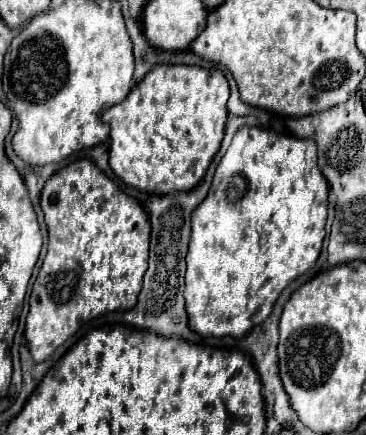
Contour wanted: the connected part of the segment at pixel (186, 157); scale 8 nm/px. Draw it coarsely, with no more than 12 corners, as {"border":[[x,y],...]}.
{"border":[[154,68],[102,116],[110,168],[192,190],[224,138],[220,70]]}

